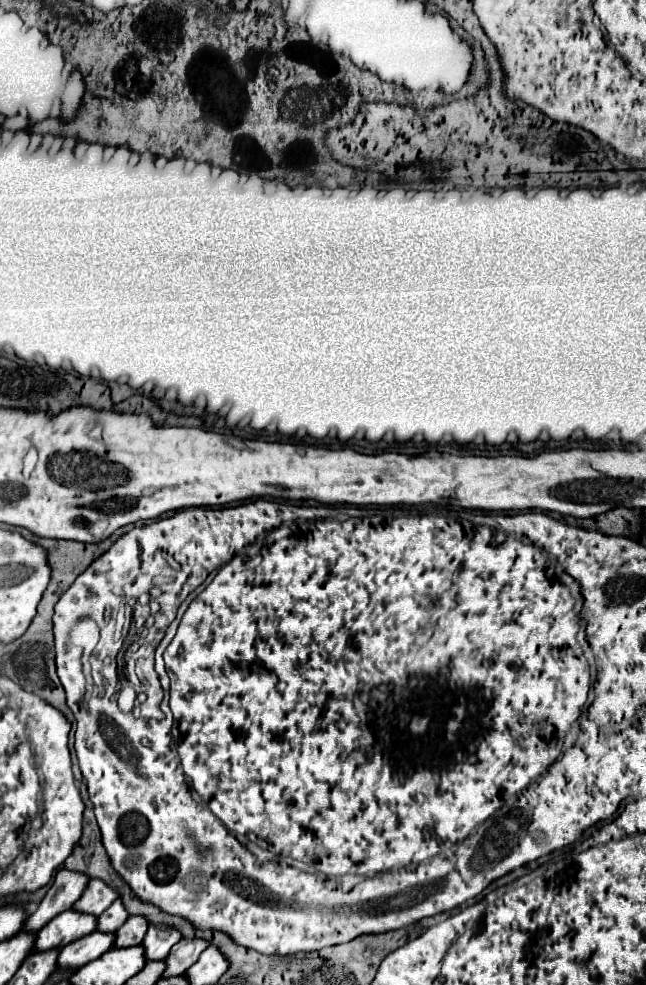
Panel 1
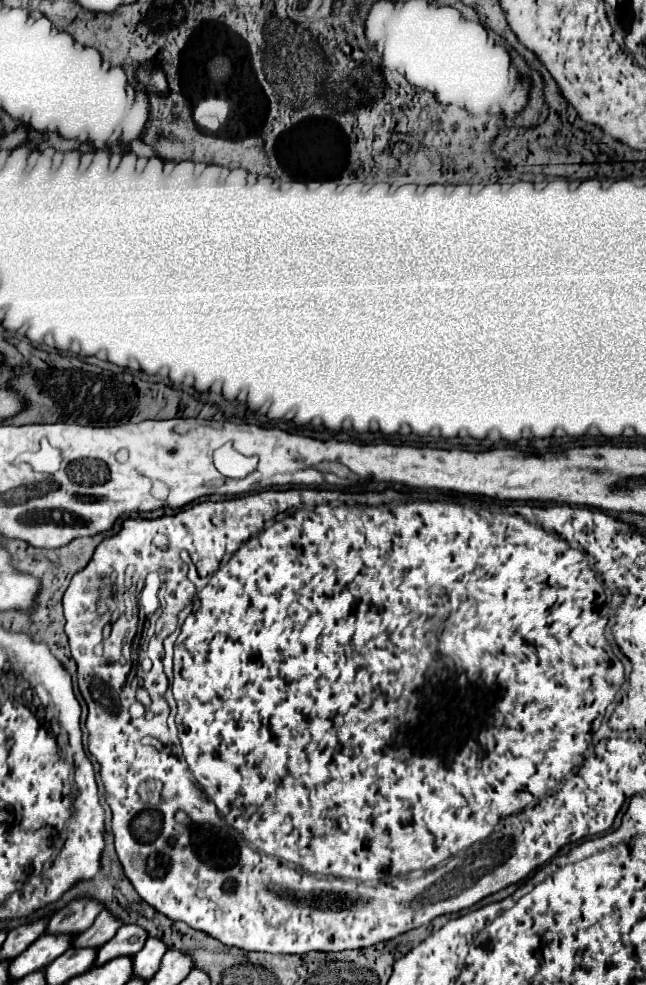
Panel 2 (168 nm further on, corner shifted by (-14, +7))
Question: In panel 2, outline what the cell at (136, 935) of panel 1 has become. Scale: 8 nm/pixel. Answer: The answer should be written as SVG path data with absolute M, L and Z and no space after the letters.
M136 924L120 926L118 932L114 934L114 938L110 938L106 944L102 944L96 950L94 966L102 966L120 956L136 956L136 952L142 950L146 938L148 938L146 932L142 928L138 928Z

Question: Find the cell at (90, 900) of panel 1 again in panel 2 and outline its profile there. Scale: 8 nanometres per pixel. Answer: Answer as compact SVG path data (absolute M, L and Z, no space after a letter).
M90 898L74 900L48 920L44 934L70 934L70 936L80 934L92 926L94 918L100 912L102 904L98 904L96 900Z

